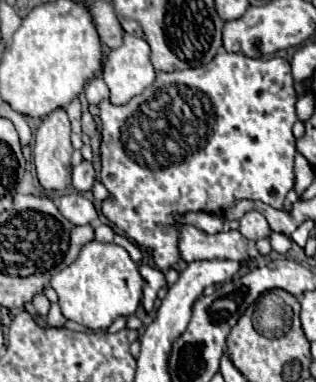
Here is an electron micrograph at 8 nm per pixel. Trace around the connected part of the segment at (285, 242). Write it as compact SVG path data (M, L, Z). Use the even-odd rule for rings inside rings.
M271 233L271 247L277 253L287 253L291 249L291 239L281 233Z

